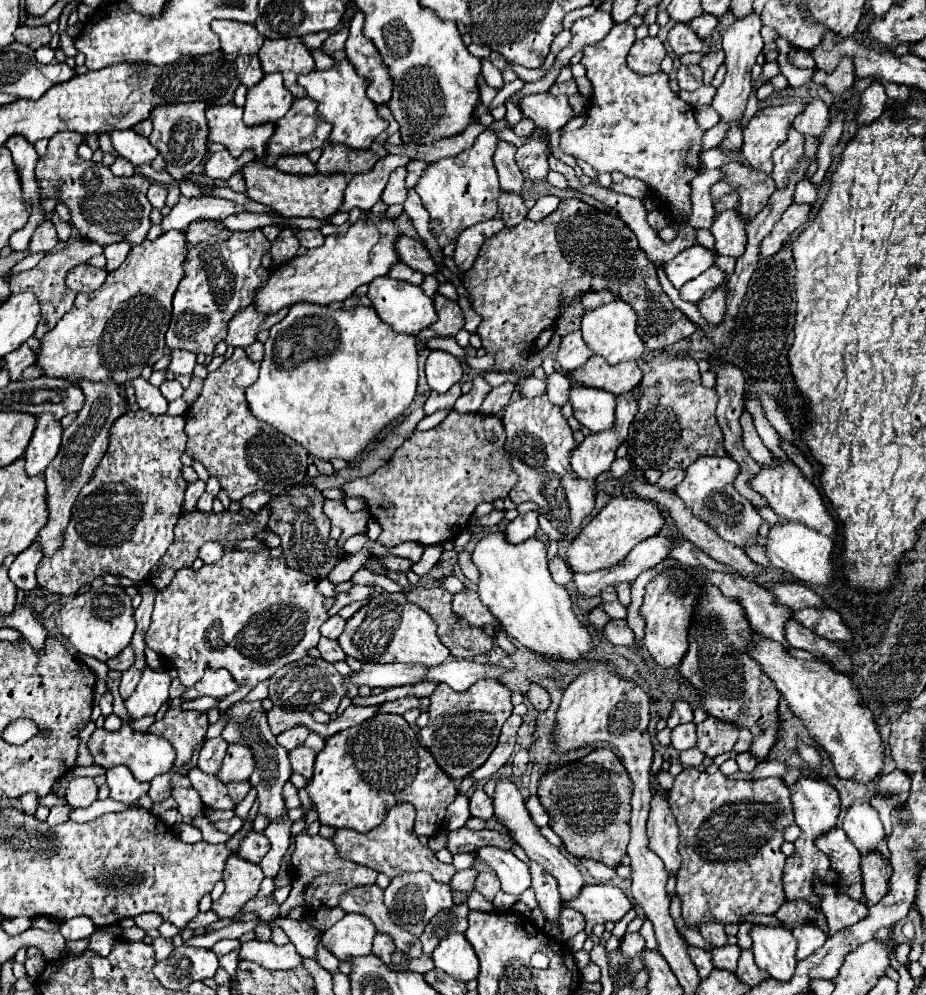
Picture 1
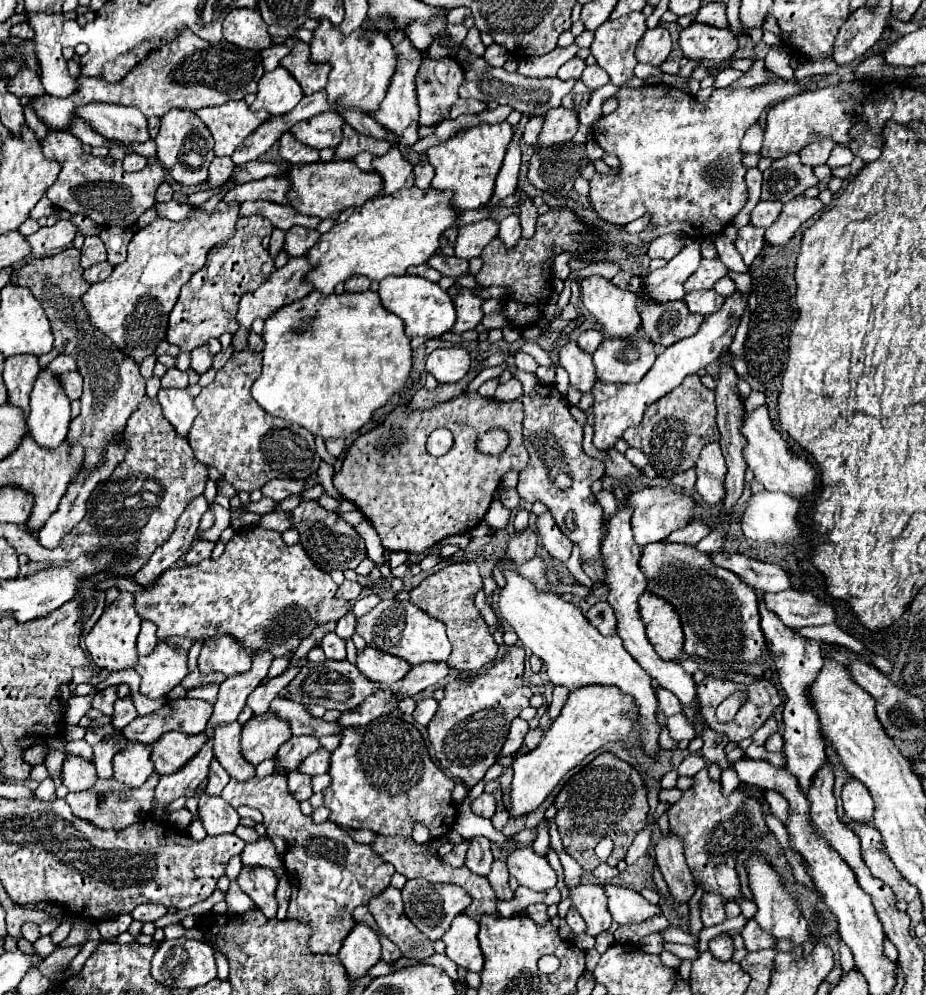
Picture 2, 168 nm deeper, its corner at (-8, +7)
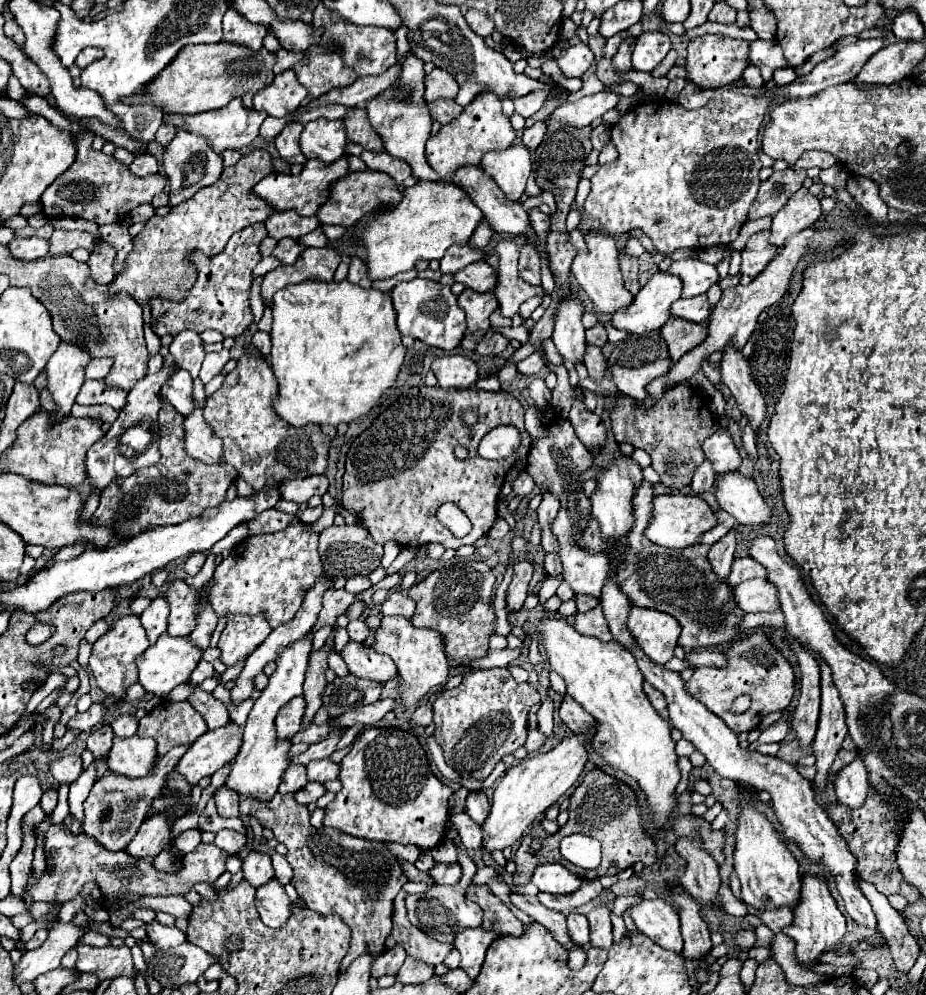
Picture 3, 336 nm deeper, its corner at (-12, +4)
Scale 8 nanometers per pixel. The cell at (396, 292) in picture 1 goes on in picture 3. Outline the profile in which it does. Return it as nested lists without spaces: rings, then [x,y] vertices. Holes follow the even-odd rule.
[[[409,280],[409,282],[399,282],[391,290],[393,306],[397,312],[397,326],[403,336],[413,336],[429,346],[443,348],[443,350],[453,350],[461,338],[465,336],[465,312],[457,306],[457,296],[441,286],[439,282],[433,280]]]

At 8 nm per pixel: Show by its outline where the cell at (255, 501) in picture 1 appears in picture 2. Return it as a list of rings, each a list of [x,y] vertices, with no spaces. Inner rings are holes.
[[[273,479],[269,481],[261,491],[263,497],[271,497],[275,501],[283,501],[291,495],[299,495],[301,491],[307,489],[307,481],[297,481],[297,479]]]

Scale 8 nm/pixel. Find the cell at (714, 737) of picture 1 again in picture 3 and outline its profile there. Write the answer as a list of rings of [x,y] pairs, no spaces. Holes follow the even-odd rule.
[[[761,632],[747,634],[743,636],[743,640],[733,642],[723,654],[729,660],[725,668],[709,668],[709,666],[695,668],[693,676],[685,684],[687,684],[687,690],[693,692],[693,696],[697,696],[697,700],[701,700],[713,714],[717,714],[735,734],[751,732],[753,728],[759,726],[765,714],[783,712],[791,704],[791,698],[795,692],[793,668],[781,656],[781,652],[771,646],[765,634]],[[739,694],[749,694],[753,698],[753,704],[745,714],[731,712],[731,702]]]

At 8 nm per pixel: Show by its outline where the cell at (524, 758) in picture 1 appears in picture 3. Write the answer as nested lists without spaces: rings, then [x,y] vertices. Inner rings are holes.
[[[545,700],[537,712],[539,716],[539,724],[537,724],[537,730],[543,734],[543,736],[551,736],[551,730],[553,730],[553,712],[555,712],[555,704],[553,700]]]

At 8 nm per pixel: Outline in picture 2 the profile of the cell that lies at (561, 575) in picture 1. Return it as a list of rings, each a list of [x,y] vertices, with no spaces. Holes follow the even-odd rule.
[[[549,511],[537,515],[535,519],[535,531],[541,539],[541,545],[547,549],[547,553],[553,557],[553,561],[557,563],[565,563],[571,555],[573,545],[569,543],[569,539],[565,539],[565,535],[559,531],[559,527],[553,521],[553,515]]]

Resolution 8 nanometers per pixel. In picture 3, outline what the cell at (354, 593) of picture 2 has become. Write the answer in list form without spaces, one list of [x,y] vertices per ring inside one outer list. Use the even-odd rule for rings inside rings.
[[[329,588],[323,596],[323,608],[319,614],[319,622],[315,624],[313,632],[319,630],[321,626],[335,626],[337,618],[355,602],[355,594],[347,592],[347,590],[335,590]]]

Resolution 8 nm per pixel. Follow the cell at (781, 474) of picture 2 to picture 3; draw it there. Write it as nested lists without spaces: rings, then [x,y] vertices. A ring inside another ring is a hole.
[[[727,348],[719,368],[721,368],[721,380],[735,396],[739,412],[747,416],[753,432],[757,434],[767,414],[767,400],[751,378],[749,362],[743,358],[739,350]]]

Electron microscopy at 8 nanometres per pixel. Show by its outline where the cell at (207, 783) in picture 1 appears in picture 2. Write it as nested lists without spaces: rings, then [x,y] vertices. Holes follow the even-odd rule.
[[[267,775],[263,779],[253,777],[249,781],[231,779],[227,783],[227,787],[223,789],[221,797],[231,807],[247,805],[247,807],[259,809],[265,817],[267,835],[281,835],[287,841],[287,851],[283,855],[283,867],[285,867],[287,879],[291,881],[291,887],[293,887],[287,917],[303,921],[305,925],[315,929],[315,933],[309,939],[309,947],[313,953],[339,953],[341,941],[345,941],[349,929],[353,929],[353,925],[357,923],[353,919],[353,909],[359,905],[367,905],[373,897],[377,897],[377,893],[381,893],[383,889],[389,887],[391,875],[395,873],[393,865],[389,865],[387,861],[377,857],[369,845],[353,841],[353,837],[345,829],[333,825],[331,821],[315,825],[311,817],[303,815],[299,809],[299,801],[295,801],[287,789],[287,775]]]

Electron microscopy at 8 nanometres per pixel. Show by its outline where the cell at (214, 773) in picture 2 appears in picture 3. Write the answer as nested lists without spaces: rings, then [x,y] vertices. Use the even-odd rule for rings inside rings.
[[[219,786],[215,790],[215,804],[221,816],[239,816],[239,796],[231,788]]]

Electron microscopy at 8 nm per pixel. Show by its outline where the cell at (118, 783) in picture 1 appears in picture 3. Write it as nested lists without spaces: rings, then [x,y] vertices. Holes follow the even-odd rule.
[[[113,738],[113,748],[109,752],[107,766],[111,772],[127,776],[127,778],[139,778],[147,776],[157,760],[157,750],[151,738]]]

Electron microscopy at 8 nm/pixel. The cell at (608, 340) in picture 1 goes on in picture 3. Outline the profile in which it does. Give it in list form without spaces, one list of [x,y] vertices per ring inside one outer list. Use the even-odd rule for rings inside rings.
[[[591,232],[585,240],[587,240],[587,248],[581,250],[575,256],[573,266],[571,266],[571,272],[577,278],[579,286],[591,298],[593,312],[595,314],[607,314],[607,316],[611,316],[611,314],[615,314],[619,310],[629,308],[631,302],[633,302],[633,294],[623,286],[621,270],[619,270],[619,262],[617,262],[619,250],[617,250],[615,240],[611,236],[603,236],[599,232]]]

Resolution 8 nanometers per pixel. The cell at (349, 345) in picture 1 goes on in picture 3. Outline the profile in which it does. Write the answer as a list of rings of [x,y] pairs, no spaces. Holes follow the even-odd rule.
[[[343,280],[341,284],[337,282],[301,282],[299,286],[297,284],[291,284],[283,290],[279,290],[275,296],[273,296],[273,328],[271,328],[271,340],[273,340],[273,348],[271,348],[271,354],[269,354],[269,364],[275,372],[275,378],[279,382],[279,392],[275,394],[273,398],[273,410],[291,426],[305,426],[305,424],[317,424],[317,426],[333,426],[337,428],[341,422],[349,424],[349,422],[355,422],[359,420],[361,416],[369,414],[377,404],[379,404],[379,398],[383,396],[385,390],[389,390],[397,376],[399,376],[399,370],[403,366],[403,360],[405,360],[405,346],[401,344],[401,334],[399,334],[399,328],[395,324],[395,310],[393,310],[393,304],[391,304],[391,296],[389,292],[379,292],[379,290],[365,290],[357,284],[351,284],[349,280]]]

